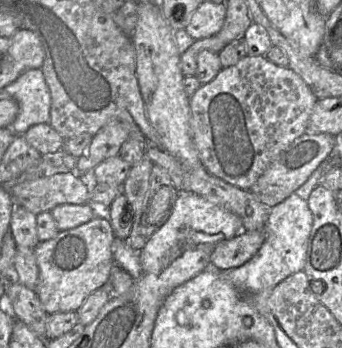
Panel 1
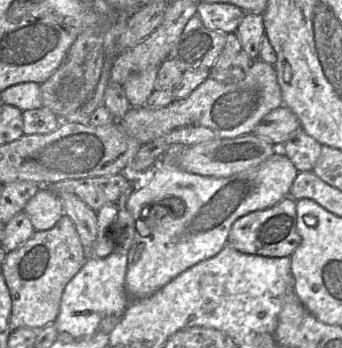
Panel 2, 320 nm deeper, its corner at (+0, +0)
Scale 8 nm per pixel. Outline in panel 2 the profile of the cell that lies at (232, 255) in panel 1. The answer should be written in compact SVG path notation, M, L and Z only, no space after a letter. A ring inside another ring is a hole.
M290 196L284 197L274 206L253 211L238 218L232 225L227 244L245 253L267 257L290 257L301 242L297 231L296 200Z

